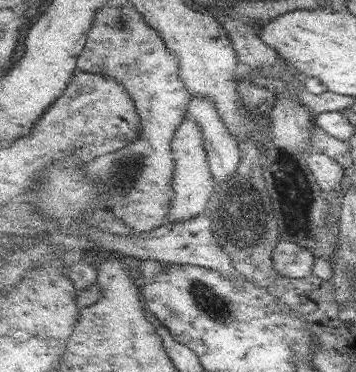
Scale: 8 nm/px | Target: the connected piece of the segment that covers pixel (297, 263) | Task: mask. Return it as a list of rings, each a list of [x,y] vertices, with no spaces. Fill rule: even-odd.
[[[280,240],[274,261],[276,270],[285,277],[306,278],[313,273],[316,255],[310,247],[294,241]]]

